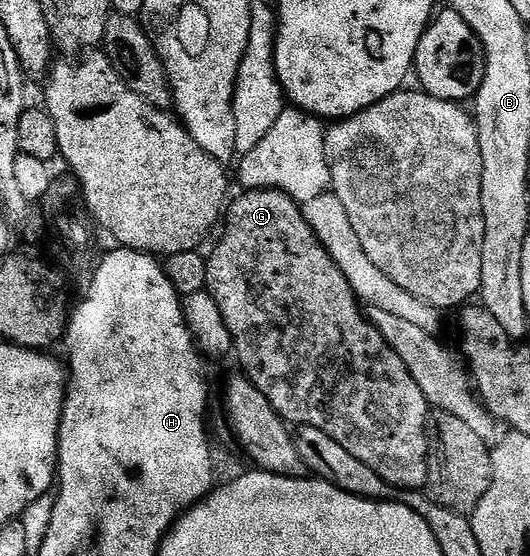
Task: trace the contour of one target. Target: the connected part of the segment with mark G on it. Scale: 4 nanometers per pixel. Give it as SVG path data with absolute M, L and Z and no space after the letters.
M244 190L242 194L243 196L235 204L233 204L234 202L230 204L225 215L227 228L224 229L223 236L220 237L219 244L215 247L215 252L207 259L206 286L206 290L211 292L213 301L217 301L217 307L221 309L225 323L229 325L234 354L236 356L239 354L239 363L243 366L240 367L242 374L251 379L253 385L257 385L257 389L261 389L261 393L265 393L265 397L269 397L269 405L273 405L276 413L288 424L299 427L316 427L329 433L329 437L333 437L333 441L345 445L345 449L349 449L349 453L353 453L353 457L357 457L357 461L365 461L365 465L369 465L369 469L376 471L389 486L405 491L420 490L424 486L422 483L427 479L427 470L431 467L431 447L433 451L432 440L431 443L427 440L429 404L425 393L421 393L417 381L413 381L409 369L405 369L405 361L401 361L401 357L397 357L397 353L393 353L393 349L387 344L385 337L381 337L379 330L367 318L364 308L361 306L361 300L349 285L345 273L341 273L341 269L335 264L333 257L329 257L329 253L313 233L309 221L303 216L302 206L293 197L280 191Z

